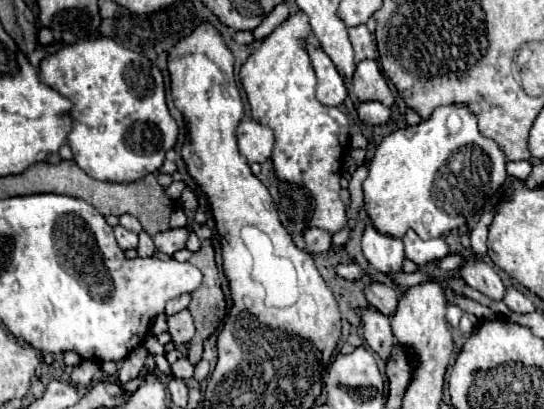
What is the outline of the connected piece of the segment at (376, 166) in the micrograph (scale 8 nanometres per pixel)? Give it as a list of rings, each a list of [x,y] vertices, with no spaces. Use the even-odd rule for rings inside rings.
[[[465,105],[437,107],[433,115],[417,127],[405,127],[387,135],[377,147],[373,159],[369,161],[369,175],[363,183],[365,193],[365,213],[373,227],[383,235],[393,235],[403,239],[407,229],[417,231],[421,239],[441,237],[445,231],[457,229],[467,223],[467,219],[485,209],[487,195],[493,199],[501,185],[507,181],[505,155],[495,141],[483,137],[477,129],[477,119],[467,111]]]

